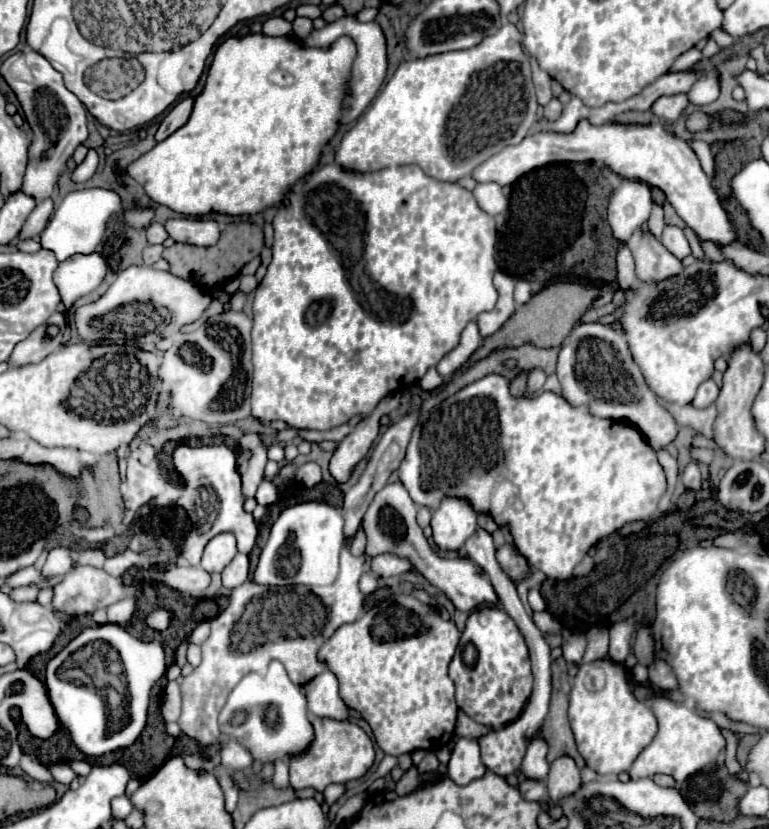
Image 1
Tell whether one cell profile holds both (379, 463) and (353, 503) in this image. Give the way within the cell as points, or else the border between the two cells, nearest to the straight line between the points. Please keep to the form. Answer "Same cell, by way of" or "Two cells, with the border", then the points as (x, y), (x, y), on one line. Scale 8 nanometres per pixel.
Same cell, by way of (371, 469)

